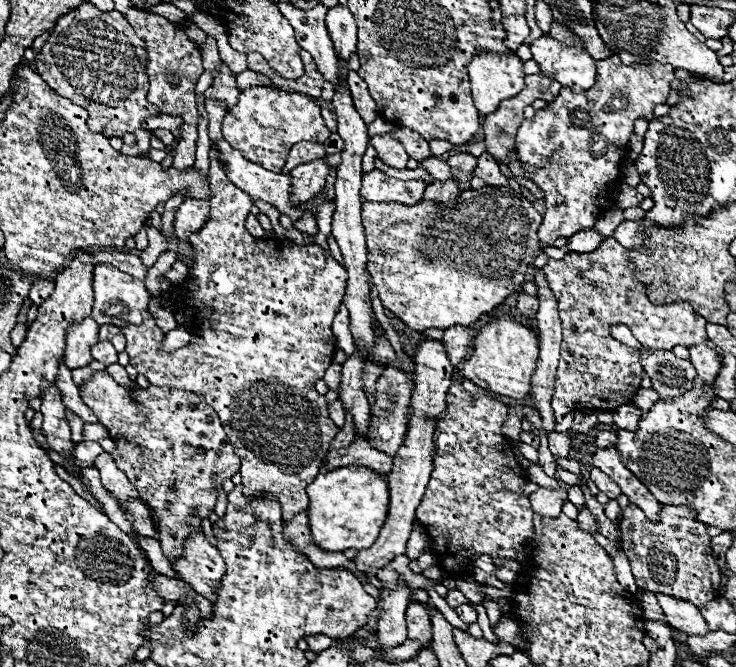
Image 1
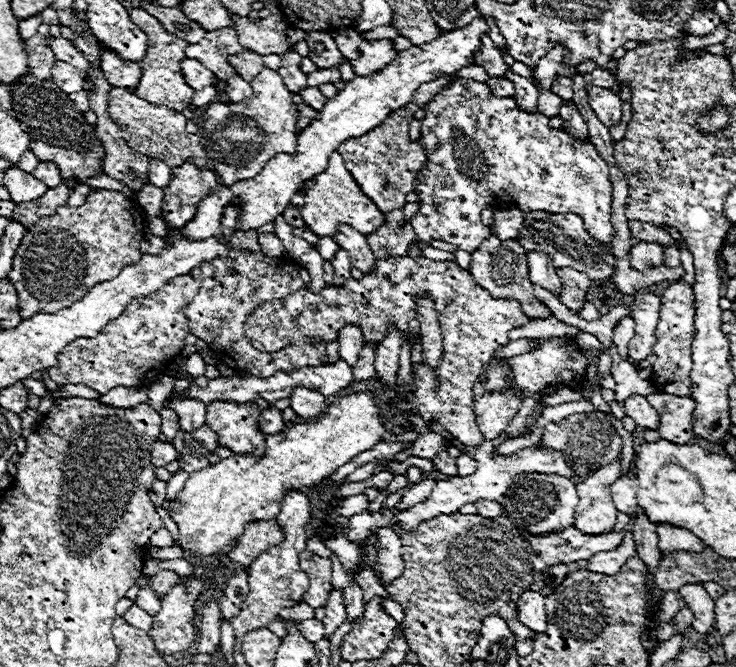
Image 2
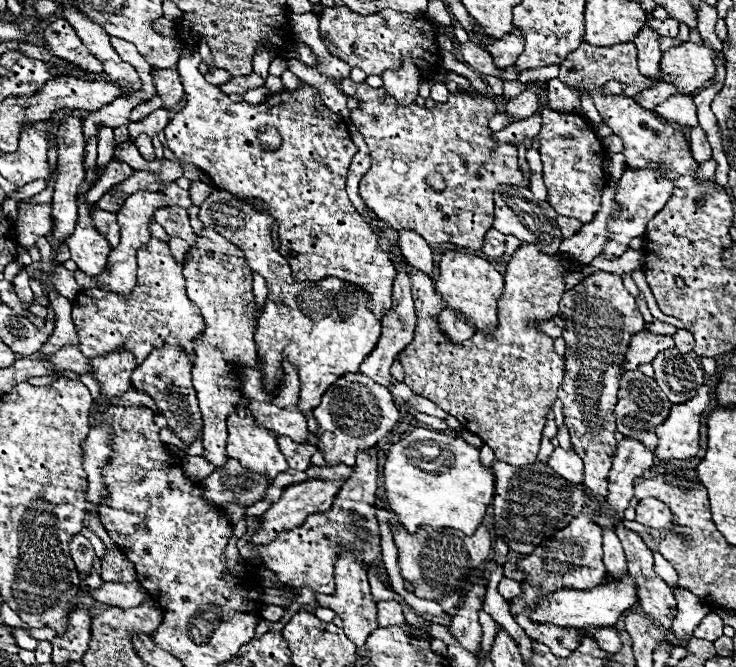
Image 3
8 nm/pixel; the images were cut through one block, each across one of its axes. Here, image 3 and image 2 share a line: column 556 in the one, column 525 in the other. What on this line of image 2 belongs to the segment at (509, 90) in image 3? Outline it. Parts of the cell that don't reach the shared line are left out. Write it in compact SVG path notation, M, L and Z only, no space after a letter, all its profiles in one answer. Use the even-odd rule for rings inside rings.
M454 78L452 84L444 86L436 96L424 106L424 118L420 126L420 144L428 152L428 160L416 176L414 194L418 196L420 208L410 218L416 236L424 242L442 240L454 244L462 250L480 248L482 240L490 236L490 228L482 224L480 214L484 208L506 208L514 206L520 212L548 212L548 214L578 214L590 234L610 244L612 224L610 224L610 174L608 164L596 150L592 142L572 136L564 128L550 128L548 116L530 114L516 106L514 98L498 98L482 82Z

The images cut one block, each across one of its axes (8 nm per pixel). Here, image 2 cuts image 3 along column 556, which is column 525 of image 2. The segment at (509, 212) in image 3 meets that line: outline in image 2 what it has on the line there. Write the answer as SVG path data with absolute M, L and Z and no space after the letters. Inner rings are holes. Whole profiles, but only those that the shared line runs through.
M530 212L524 214L526 216L526 224L522 228L522 236L518 238L518 242L522 244L522 248L528 250L542 250L548 256L552 256L556 268L560 266L570 266L576 268L580 272L588 272L590 280L596 282L604 282L612 276L614 268L616 268L616 258L612 248L604 246L602 242L594 240L592 234L588 232L588 228L584 228L584 222L578 214L546 214L546 212Z

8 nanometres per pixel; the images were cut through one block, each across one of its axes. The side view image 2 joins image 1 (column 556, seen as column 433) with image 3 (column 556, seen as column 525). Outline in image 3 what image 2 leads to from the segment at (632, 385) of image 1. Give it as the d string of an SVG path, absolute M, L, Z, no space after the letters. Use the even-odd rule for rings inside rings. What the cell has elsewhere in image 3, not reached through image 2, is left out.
M596 272L578 282L560 300L560 312L554 322L562 328L566 340L564 382L558 388L558 398L564 404L564 424L570 430L572 448L584 460L584 484L600 494L608 494L608 472L616 450L614 400L622 364L630 344L630 336L644 330L646 322L636 306L634 296L622 286L622 276L612 272Z

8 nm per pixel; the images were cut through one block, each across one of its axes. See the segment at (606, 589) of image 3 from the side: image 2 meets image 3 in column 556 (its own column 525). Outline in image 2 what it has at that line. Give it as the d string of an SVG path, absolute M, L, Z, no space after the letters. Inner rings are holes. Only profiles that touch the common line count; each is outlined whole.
M526 590L520 596L520 600L516 602L520 622L524 626L528 626L532 632L544 632L548 628L548 622L546 622L548 616L546 616L544 602L546 602L546 598L540 596L538 592L532 592L532 590Z

